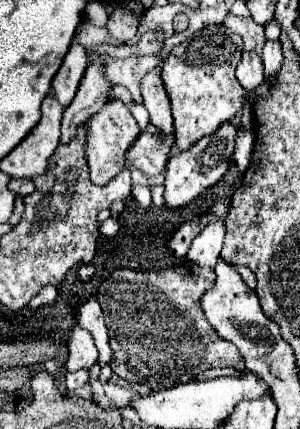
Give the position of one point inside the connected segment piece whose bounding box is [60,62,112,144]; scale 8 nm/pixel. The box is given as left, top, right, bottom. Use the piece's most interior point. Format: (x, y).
(94, 89)

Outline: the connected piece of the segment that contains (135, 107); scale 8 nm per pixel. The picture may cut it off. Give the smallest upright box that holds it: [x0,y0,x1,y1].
[130,102,148,132]

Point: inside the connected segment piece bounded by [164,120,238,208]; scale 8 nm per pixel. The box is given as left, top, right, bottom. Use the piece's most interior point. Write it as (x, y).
(189, 172)

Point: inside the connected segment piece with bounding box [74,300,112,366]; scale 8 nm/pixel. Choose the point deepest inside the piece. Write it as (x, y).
(88, 314)

